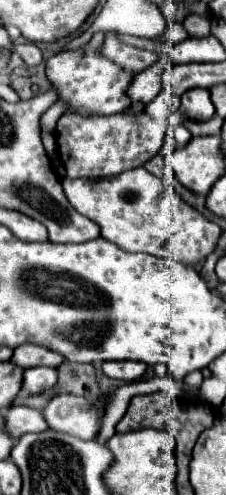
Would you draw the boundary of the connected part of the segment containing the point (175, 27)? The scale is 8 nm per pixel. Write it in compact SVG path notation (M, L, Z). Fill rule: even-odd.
M170 22L170 28L168 28L168 32L166 32L164 38L166 38L168 44L172 44L172 42L180 42L180 40L186 38L186 32L184 32L182 24L178 24L178 22Z

